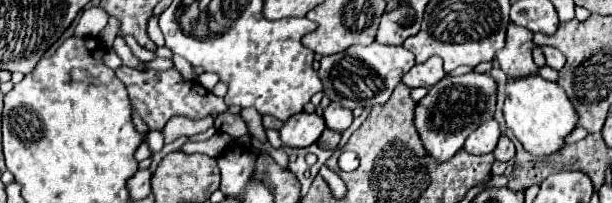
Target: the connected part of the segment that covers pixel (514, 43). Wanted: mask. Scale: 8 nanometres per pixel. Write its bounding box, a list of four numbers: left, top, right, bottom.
[495,24,539,80]

